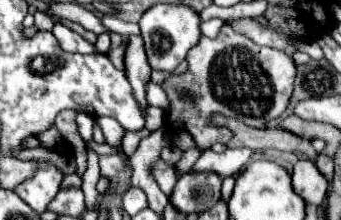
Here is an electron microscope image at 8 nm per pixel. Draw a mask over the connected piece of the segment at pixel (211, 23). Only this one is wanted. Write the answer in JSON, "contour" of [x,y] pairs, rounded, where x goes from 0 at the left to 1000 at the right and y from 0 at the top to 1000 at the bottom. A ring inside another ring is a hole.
{"contour":[[[613,86],[613,95],[601,95],[589,114],[589,141],[595,141],[595,159],[607,159],[607,168],[625,177],[625,168],[636,168],[648,114],[654,114],[654,86]]]}

